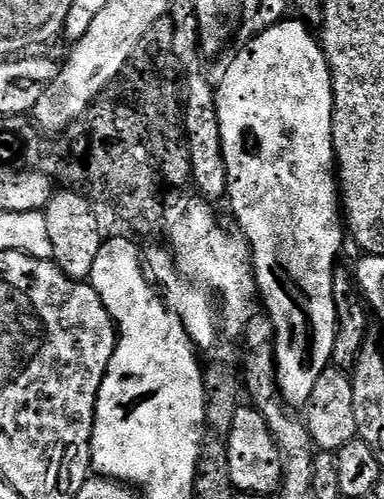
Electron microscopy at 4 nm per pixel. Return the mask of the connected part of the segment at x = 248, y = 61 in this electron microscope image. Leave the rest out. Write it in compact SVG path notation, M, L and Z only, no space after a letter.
M293 17L285 18L283 21L274 24L270 29L266 29L261 35L253 35L247 40L248 44L233 57L228 63L228 68L224 71L224 76L215 84L216 92L216 103L218 113L218 125L221 127L221 149L224 154L225 171L228 174L228 187L226 199L227 202L232 202L232 207L236 211L240 211L240 227L239 230L242 232L245 239L248 241L250 248L250 254L252 256L252 269L256 276L256 286L259 294L262 296L262 303L264 299L264 307L266 310L267 318L272 320L272 328L276 330L276 342L274 344L276 348L276 383L280 387L280 396L283 397L285 403L288 404L289 408L300 409L307 408L308 402L310 401L310 393L314 393L314 384L318 382L318 377L322 377L322 373L332 363L332 354L334 353L334 341L336 340L336 332L338 330L338 320L336 318L336 294L332 288L334 282L334 272L338 266L338 260L336 258L340 255L340 246L343 245L344 239L346 243L346 231L342 226L342 196L338 190L338 175L334 170L336 167L336 150L332 147L332 110L334 109L334 93L332 92L332 74L328 68L328 62L324 56L324 49L320 46L320 40L315 34L312 35L308 32L309 24L301 21L299 18L292 19Z

